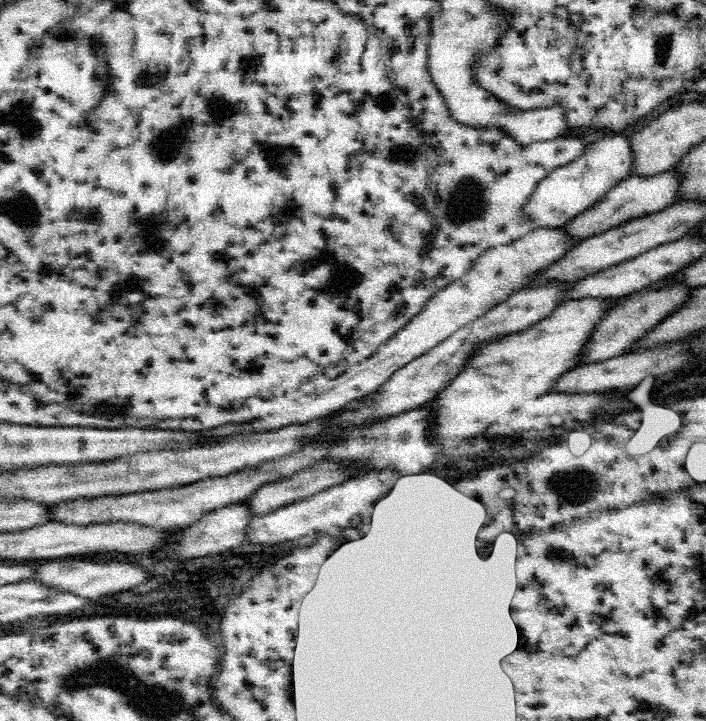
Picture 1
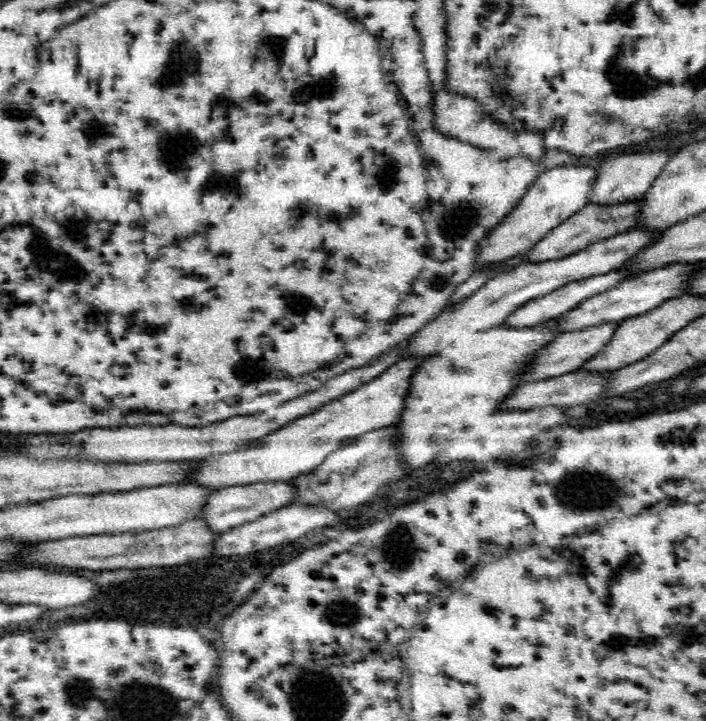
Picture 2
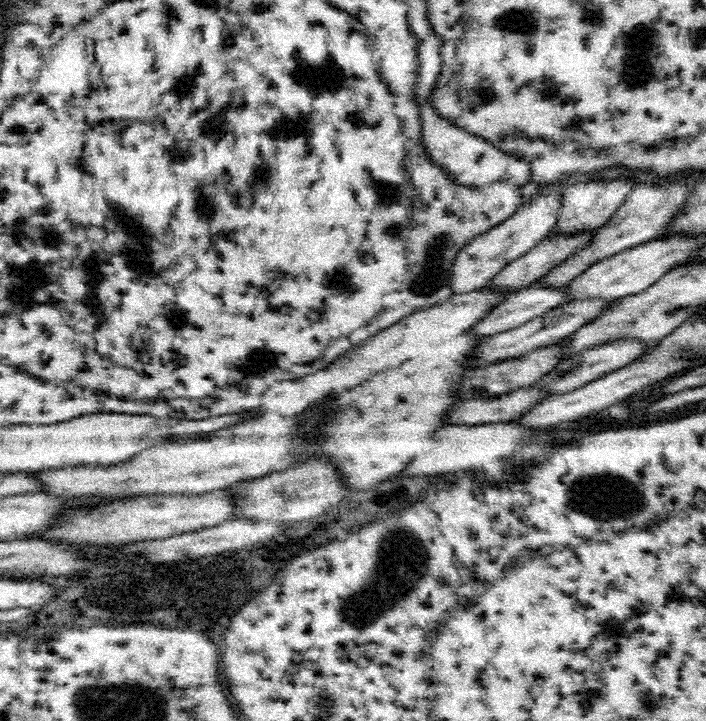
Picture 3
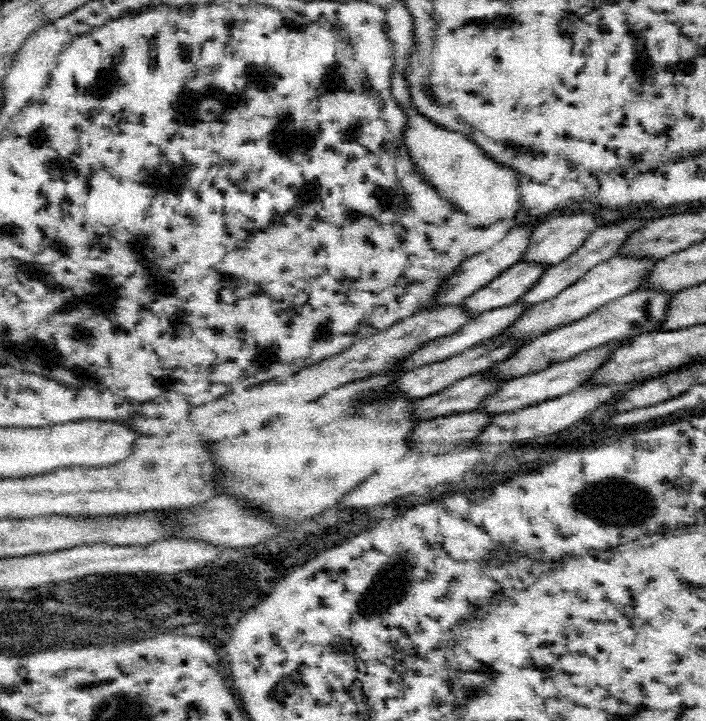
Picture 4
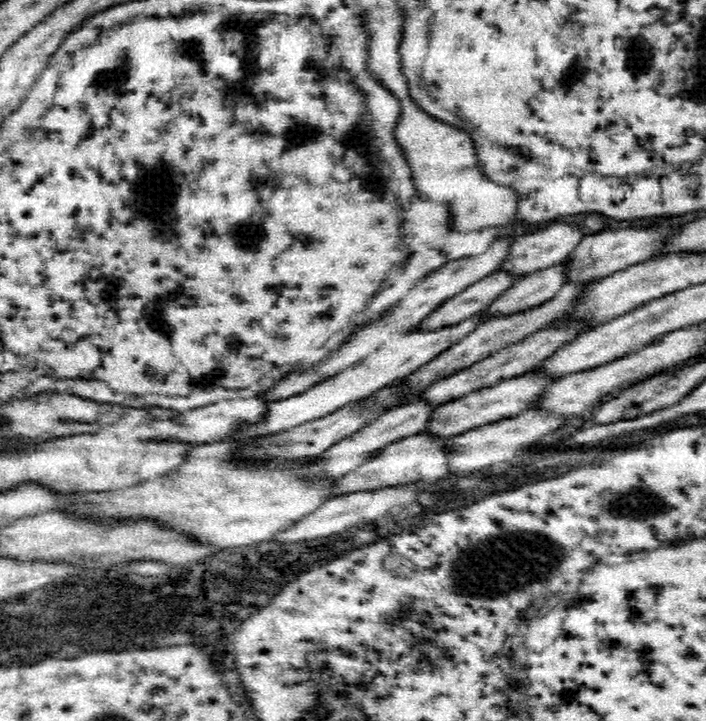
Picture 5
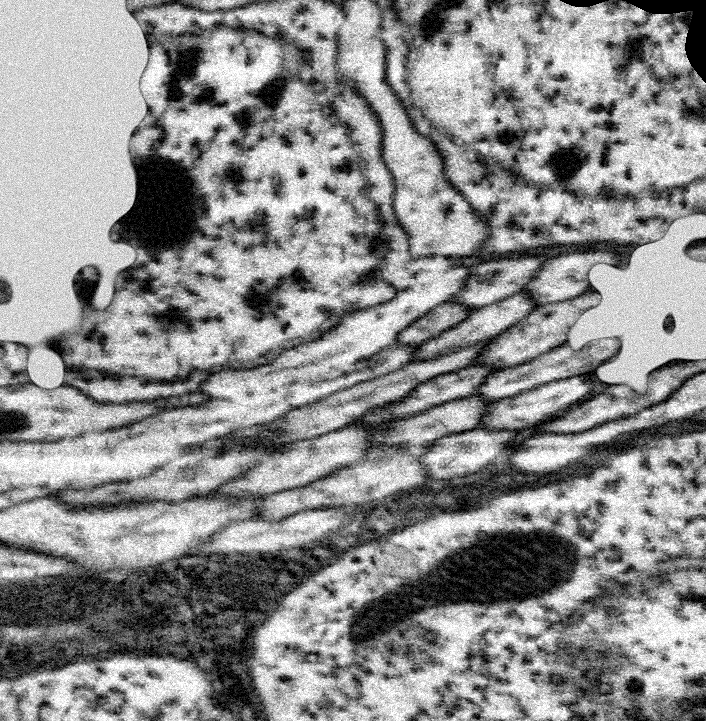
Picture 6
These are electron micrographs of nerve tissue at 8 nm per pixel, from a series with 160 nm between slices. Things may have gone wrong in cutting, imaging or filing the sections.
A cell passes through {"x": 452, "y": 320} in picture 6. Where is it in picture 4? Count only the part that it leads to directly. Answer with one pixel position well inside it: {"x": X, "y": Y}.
{"x": 517, "y": 281}

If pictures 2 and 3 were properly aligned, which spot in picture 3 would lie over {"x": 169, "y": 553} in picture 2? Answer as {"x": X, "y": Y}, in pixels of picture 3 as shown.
{"x": 169, "y": 547}

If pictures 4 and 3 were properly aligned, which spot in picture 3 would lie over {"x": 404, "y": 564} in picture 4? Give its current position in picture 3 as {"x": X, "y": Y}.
{"x": 406, "y": 564}

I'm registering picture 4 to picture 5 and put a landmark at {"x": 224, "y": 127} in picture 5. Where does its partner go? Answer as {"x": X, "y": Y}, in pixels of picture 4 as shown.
{"x": 232, "y": 131}

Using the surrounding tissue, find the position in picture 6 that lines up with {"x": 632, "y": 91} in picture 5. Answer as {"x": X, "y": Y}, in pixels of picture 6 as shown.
{"x": 637, "y": 97}

